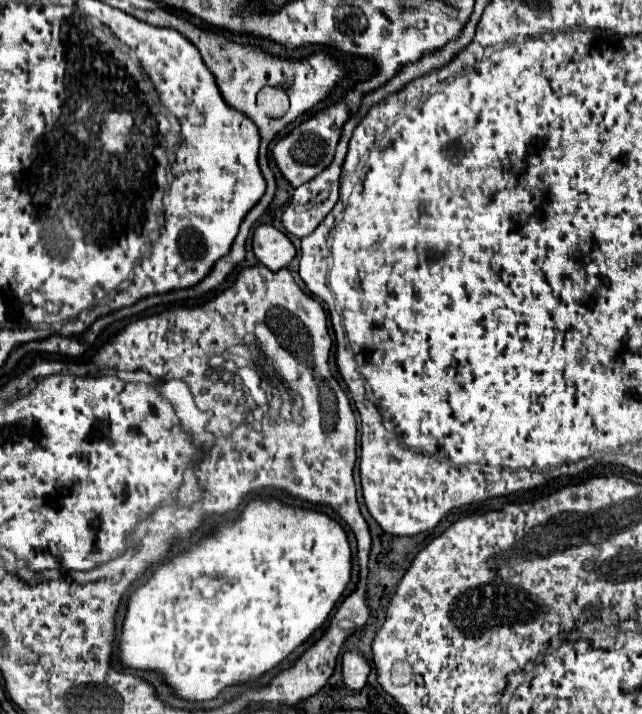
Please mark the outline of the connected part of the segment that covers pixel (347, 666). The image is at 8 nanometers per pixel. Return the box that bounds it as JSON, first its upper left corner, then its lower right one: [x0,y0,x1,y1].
[343,652,369,692]

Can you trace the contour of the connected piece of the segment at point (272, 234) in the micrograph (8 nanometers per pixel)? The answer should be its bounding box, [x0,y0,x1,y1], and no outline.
[253,224,297,272]

